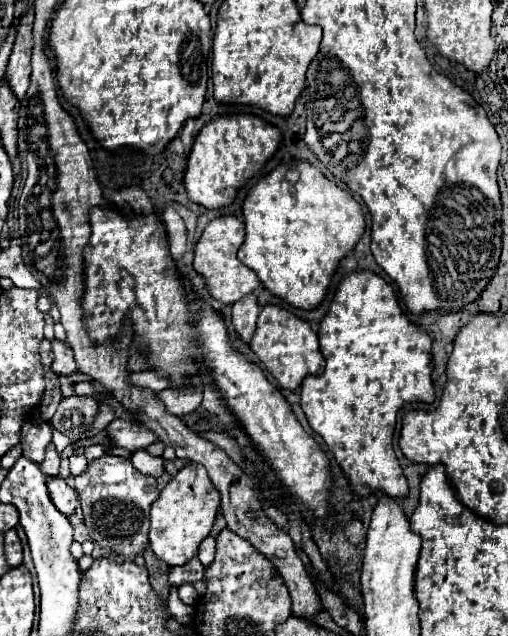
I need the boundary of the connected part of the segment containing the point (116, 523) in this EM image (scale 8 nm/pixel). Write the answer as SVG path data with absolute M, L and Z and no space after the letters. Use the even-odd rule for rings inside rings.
M106 452L88 462L86 470L76 476L76 492L84 512L84 524L96 544L114 550L124 558L134 558L144 552L148 544L150 506L160 494L156 478L138 472L128 458Z

